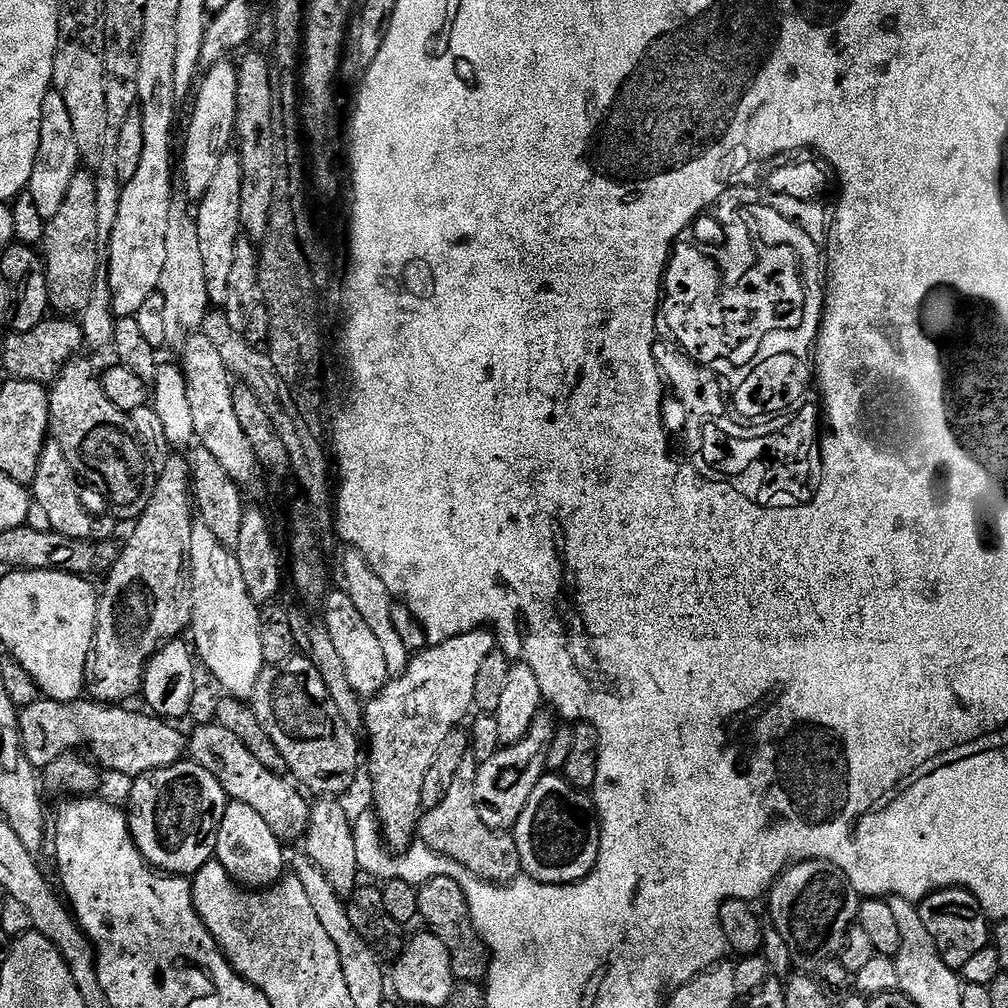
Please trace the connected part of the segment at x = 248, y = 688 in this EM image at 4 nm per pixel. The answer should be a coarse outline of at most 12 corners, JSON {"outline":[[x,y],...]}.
{"outline":[[191,530],[191,643],[251,701],[266,666],[261,605],[235,551]]}

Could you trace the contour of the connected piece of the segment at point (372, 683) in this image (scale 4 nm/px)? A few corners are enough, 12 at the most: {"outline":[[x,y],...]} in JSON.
{"outline":[[343,590],[322,601],[346,679],[361,698],[388,685],[374,630]]}

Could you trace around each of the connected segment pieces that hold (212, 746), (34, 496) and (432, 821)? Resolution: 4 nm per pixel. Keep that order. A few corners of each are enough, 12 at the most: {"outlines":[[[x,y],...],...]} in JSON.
{"outlines":[[[213,722],[187,737],[191,759],[229,801],[254,806],[281,841],[303,837],[310,804]],[[55,442],[44,445],[31,499],[53,532],[110,540],[118,521],[95,516]],[[470,754],[418,840],[477,881],[522,876],[512,832],[490,830],[474,802]]]}

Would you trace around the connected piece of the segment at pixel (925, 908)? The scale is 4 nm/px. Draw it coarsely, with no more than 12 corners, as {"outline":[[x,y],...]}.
{"outline":[[964,888],[919,901],[946,966],[989,947],[990,920]]}

